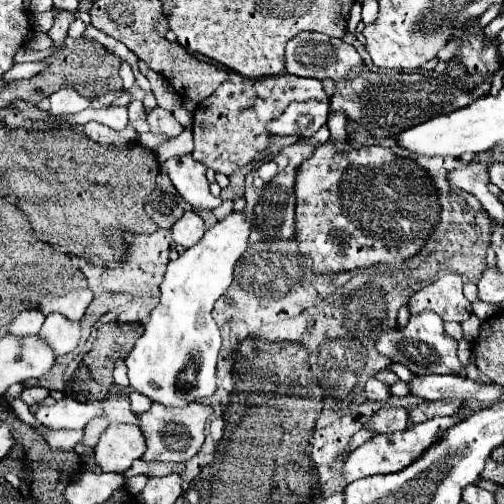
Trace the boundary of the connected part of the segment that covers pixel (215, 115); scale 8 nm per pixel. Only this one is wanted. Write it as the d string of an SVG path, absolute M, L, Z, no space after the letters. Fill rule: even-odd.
M236 72L228 74L216 92L202 102L194 112L194 150L192 156L202 162L206 168L214 172L222 172L232 176L238 168L250 164L258 152L270 148L270 132L266 130L268 122L278 118L282 110L292 100L330 100L330 96L322 90L322 82L314 78L300 78L292 74L278 74L278 76L264 76L264 78L246 78Z

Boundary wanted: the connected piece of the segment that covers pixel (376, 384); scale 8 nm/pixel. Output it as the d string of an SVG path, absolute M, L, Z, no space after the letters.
M370 378L370 380L366 382L364 390L366 390L366 398L368 398L368 400L386 400L386 398L390 398L390 388L388 388L388 384L384 384L384 382L376 380L376 378Z

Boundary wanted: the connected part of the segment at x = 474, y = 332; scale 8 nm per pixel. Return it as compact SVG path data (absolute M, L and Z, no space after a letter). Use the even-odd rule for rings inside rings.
M470 316L466 322L462 322L462 330L464 330L464 338L468 340L468 342L472 342L476 336L478 336L478 332L480 332L480 324L482 324L482 320L478 318L478 316Z

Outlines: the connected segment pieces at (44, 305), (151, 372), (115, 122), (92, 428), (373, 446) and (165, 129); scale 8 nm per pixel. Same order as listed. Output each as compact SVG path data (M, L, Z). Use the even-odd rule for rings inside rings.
M84 288L84 290L70 290L64 296L44 296L40 302L40 312L42 314L52 314L52 312L60 312L66 314L66 318L70 320L80 320L88 308L88 304L92 302L94 294L92 290Z
M230 212L224 220L218 220L196 246L188 248L180 258L168 264L164 280L160 284L160 302L150 316L150 322L144 328L144 334L136 342L136 346L126 356L128 380L130 386L150 398L152 402L164 406L188 406L198 398L212 396L216 390L216 358L220 352L220 330L212 320L214 302L226 292L232 284L232 270L238 258L248 248L248 234L250 234L250 220L244 212Z
M116 106L116 108L102 108L98 110L87 108L76 114L64 114L58 116L78 116L78 124L71 125L84 125L90 121L96 121L101 124L106 124L106 126L110 126L110 128L114 128L114 130L124 130L126 124L128 124L128 108L126 108L126 106Z
M94 418L86 428L84 428L84 438L82 438L82 444L88 446L88 448L94 448L98 438L100 438L100 432L108 426L108 420L104 418Z
M436 416L430 418L422 424L412 424L408 426L404 432L394 432L394 434L378 434L372 436L366 444L362 444L358 450L354 450L346 462L344 462L344 476L348 482L354 482L358 478L364 476L372 476L372 474L390 474L390 472L400 472L406 466L410 466L412 462L416 462L446 430L450 430L452 426L456 426L458 422L462 422L460 416Z
M154 108L148 112L148 124L150 124L150 132L152 134L162 134L168 138L174 138L178 134L182 134L182 126L176 122L176 118L172 116L172 112L162 110L162 108Z

